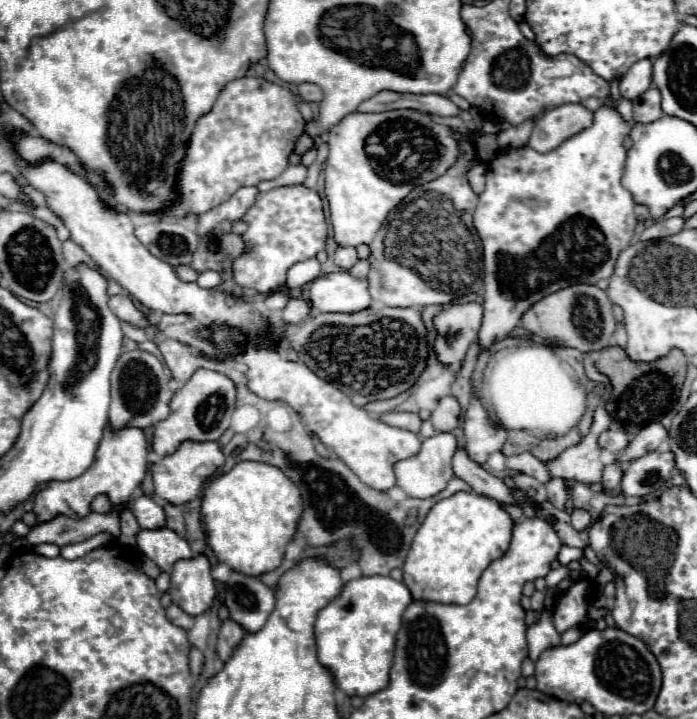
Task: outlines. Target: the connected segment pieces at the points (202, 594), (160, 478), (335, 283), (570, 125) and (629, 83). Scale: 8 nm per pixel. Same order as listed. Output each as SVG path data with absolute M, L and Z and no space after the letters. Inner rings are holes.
M200 555L194 559L178 561L172 571L168 593L172 601L190 617L198 617L206 609L210 609L216 597L216 587L210 575L208 559Z
M186 441L186 443L182 443L182 447L178 447L178 451L174 451L174 455L166 455L158 463L152 465L154 491L156 491L156 495L160 495L162 499L166 499L172 505L184 505L200 495L202 485L206 483L208 477L212 477L216 473L216 469L224 463L224 459L226 457L224 457L218 441L214 441L214 443Z
M348 271L314 279L310 285L310 301L324 313L354 313L372 305L368 279L356 279Z
M580 103L560 105L556 109L544 113L536 121L534 133L528 139L528 145L540 153L548 153L548 151L556 149L560 143L564 143L566 139L570 139L572 135L590 127L592 119L594 119L594 113L588 111ZM540 133L546 133L546 137L540 139L538 137Z
M640 59L620 79L620 95L636 99L652 85L652 59Z

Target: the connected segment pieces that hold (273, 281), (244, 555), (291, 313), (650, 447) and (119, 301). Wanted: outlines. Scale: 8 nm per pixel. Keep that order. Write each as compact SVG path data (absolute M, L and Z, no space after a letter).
M284 185L266 193L258 193L258 199L246 209L246 215L242 217L242 221L248 225L248 229L242 233L242 241L248 251L238 255L238 259L232 265L232 271L234 271L234 281L238 285L254 291L270 291L270 289L282 287L286 283L286 271L294 263L304 259L314 259L318 251L326 247L328 223L324 217L322 199L314 189L306 185Z
M240 461L206 485L200 513L208 533L208 547L218 561L238 573L258 577L282 563L286 545L302 517L302 497L298 487L278 467Z
M290 299L286 309L282 311L282 319L286 323L300 323L312 317L312 303L306 299Z
M650 423L630 441L630 445L618 455L618 459L622 463L630 463L632 459L646 455L648 451L656 451L666 439L668 439L668 431L662 427L662 423Z
M124 291L120 295L114 295L110 297L110 309L114 311L114 315L120 319L120 321L126 321L134 327L150 327L150 321L146 317L146 313L142 309L138 309L132 301L132 297Z

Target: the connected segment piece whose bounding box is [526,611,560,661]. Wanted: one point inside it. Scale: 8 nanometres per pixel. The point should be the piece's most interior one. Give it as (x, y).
(542, 634)

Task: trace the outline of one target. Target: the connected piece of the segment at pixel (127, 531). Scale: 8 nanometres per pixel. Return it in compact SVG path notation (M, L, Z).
M130 509L122 511L120 527L122 527L122 529L120 529L122 537L136 537L136 533L140 531L140 527L138 527L138 523L136 523L136 517L132 515L132 511L130 511Z

